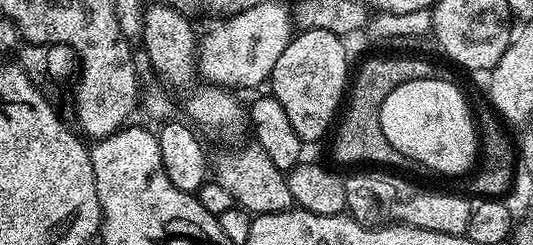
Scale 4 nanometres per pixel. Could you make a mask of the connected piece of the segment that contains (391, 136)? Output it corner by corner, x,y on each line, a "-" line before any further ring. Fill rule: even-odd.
433,77
431,79
419,79
418,81
406,81
382,101
382,109
378,120
378,131
386,137
398,153
404,155
405,160
421,163
440,175
460,175
463,171
471,172
478,159
478,128
474,122
474,111
464,100
464,95
448,79

